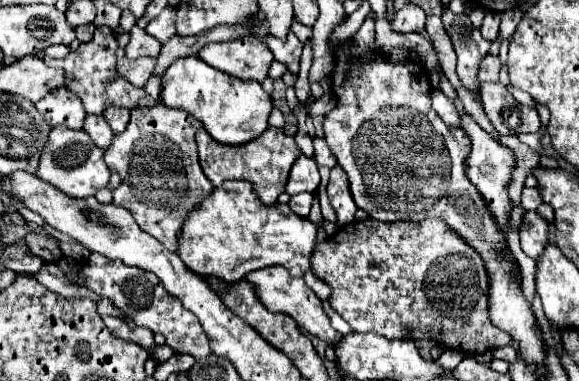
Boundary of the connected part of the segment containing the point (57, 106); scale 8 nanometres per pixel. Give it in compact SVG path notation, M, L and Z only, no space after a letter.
M66 87L52 91L44 99L36 103L36 109L46 117L48 125L66 125L70 129L82 129L86 111L78 95L68 91Z

